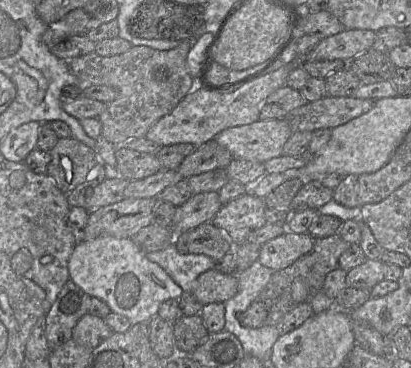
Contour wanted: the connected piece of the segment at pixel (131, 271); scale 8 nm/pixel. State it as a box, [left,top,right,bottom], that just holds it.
[69,236,182,323]

